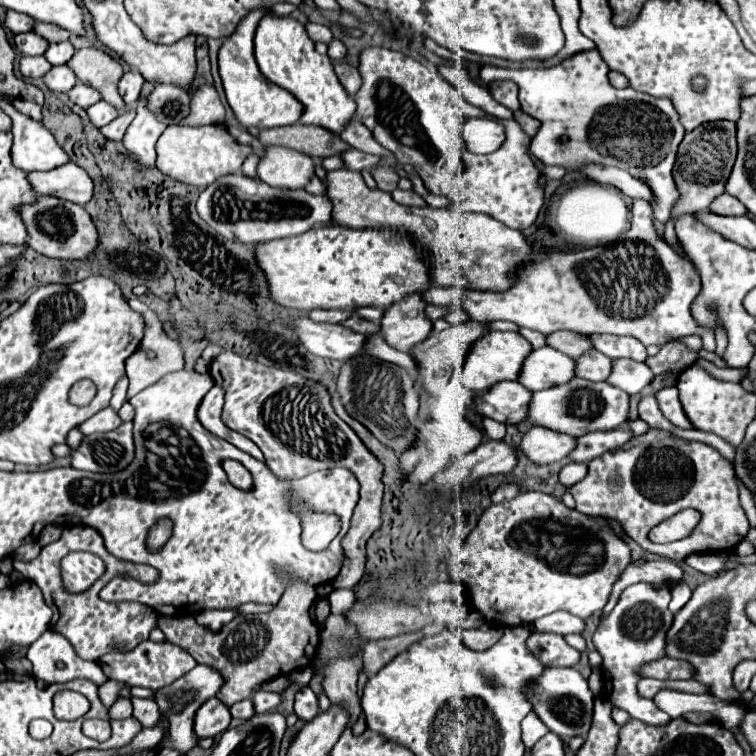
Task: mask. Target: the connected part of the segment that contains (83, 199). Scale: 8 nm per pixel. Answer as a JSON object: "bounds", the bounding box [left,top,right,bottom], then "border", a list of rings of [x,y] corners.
{"bounds":[27,162,93,206],"border":[[[67,162],[49,172],[31,172],[27,178],[37,194],[63,198],[79,206],[87,204],[93,194],[91,178],[83,168],[73,162]]]}

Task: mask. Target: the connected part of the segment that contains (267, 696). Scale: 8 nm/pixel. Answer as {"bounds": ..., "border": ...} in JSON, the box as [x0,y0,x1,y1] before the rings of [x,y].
{"bounds":[253,692,281,712],"border":[[[257,692],[253,696],[255,712],[269,712],[281,704],[281,696],[275,692]]]}

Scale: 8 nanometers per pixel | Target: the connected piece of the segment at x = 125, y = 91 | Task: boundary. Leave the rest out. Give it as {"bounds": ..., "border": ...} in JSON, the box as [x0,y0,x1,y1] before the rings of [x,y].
{"bounds":[119,70,143,106],"border":[[[129,70],[121,76],[119,80],[119,92],[121,92],[121,98],[125,100],[127,106],[133,106],[141,94],[141,86],[143,86],[143,76],[137,72],[137,70]]]}

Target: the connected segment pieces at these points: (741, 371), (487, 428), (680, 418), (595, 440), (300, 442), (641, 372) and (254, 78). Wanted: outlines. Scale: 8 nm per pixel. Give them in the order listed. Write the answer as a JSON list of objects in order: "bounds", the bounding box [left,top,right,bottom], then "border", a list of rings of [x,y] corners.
[{"bounds":[695,359,748,383],"border":[[[699,359],[695,362],[695,364],[698,364],[702,366],[709,374],[714,376],[715,378],[721,380],[721,381],[728,381],[728,382],[734,382],[739,383],[743,379],[744,376],[748,373],[748,368],[719,368],[716,365],[714,365],[712,362]]]},{"bounds":[481,418,505,442],"border":[[[483,418],[483,422],[481,422],[481,430],[483,430],[485,438],[489,438],[489,440],[497,440],[497,442],[499,442],[499,440],[505,438],[505,424],[501,424],[501,422]]]},{"bounds":[655,386,691,428],"border":[[[675,386],[659,390],[655,396],[657,396],[657,404],[659,404],[661,412],[665,414],[665,418],[669,418],[679,428],[691,428],[691,426],[687,426],[687,418],[685,418],[685,412],[681,408],[681,402],[677,398]]]},{"bounds":[569,428,633,462],"border":[[[615,428],[613,432],[589,432],[589,436],[577,438],[577,448],[569,454],[571,462],[589,462],[607,450],[621,448],[633,434],[627,428]]]},{"bounds":[209,352,383,588],"border":[[[221,352],[211,362],[209,374],[215,380],[215,386],[225,388],[225,406],[223,406],[223,416],[221,416],[225,420],[225,426],[229,426],[231,430],[253,440],[265,454],[265,464],[271,468],[271,472],[277,478],[287,478],[287,480],[301,478],[313,470],[325,470],[325,468],[333,468],[333,466],[347,468],[355,474],[355,478],[361,484],[361,498],[353,512],[351,528],[345,534],[343,544],[341,544],[343,556],[345,556],[343,564],[341,564],[341,572],[333,580],[335,588],[353,588],[363,576],[365,542],[379,528],[379,510],[381,510],[381,498],[383,498],[383,482],[381,482],[383,464],[377,462],[377,458],[363,446],[363,442],[355,436],[355,432],[335,414],[335,410],[331,408],[331,398],[319,382],[311,382],[291,370],[271,368],[271,366],[259,364],[249,358],[241,358],[235,352]]]},{"bounds":[607,358,653,394],"border":[[[617,358],[613,360],[613,374],[609,374],[607,384],[613,384],[615,388],[625,390],[627,394],[641,392],[649,382],[653,380],[653,372],[647,364],[635,362],[629,358]]]},{"bounds":[219,10,301,128],"border":[[[255,10],[247,14],[247,18],[237,26],[237,30],[223,42],[219,50],[219,74],[223,80],[223,88],[227,94],[227,102],[233,108],[237,120],[245,126],[261,126],[263,128],[277,128],[277,126],[289,126],[301,118],[301,102],[293,98],[283,88],[277,88],[277,84],[269,84],[265,76],[261,76],[257,62],[253,58],[253,36],[257,30],[257,24],[265,12]]]}]

